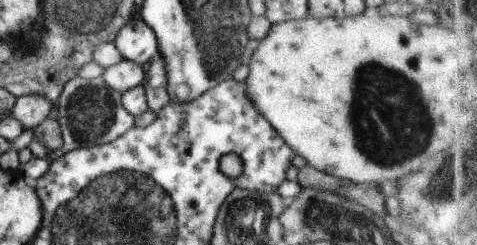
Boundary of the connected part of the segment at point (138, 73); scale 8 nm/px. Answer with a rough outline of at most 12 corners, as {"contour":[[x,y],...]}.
{"contour":[[122,59],[102,78],[123,93],[142,85],[146,66]]}

